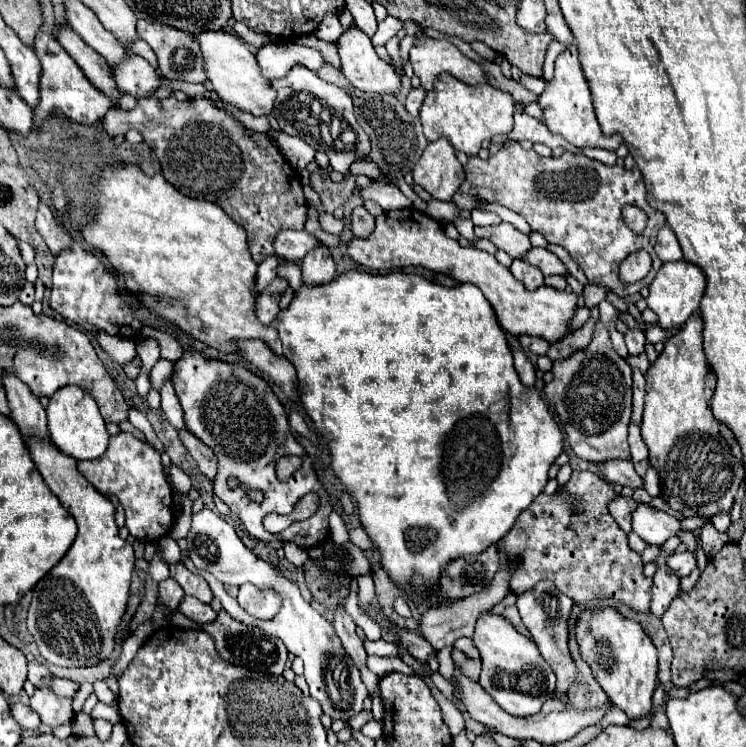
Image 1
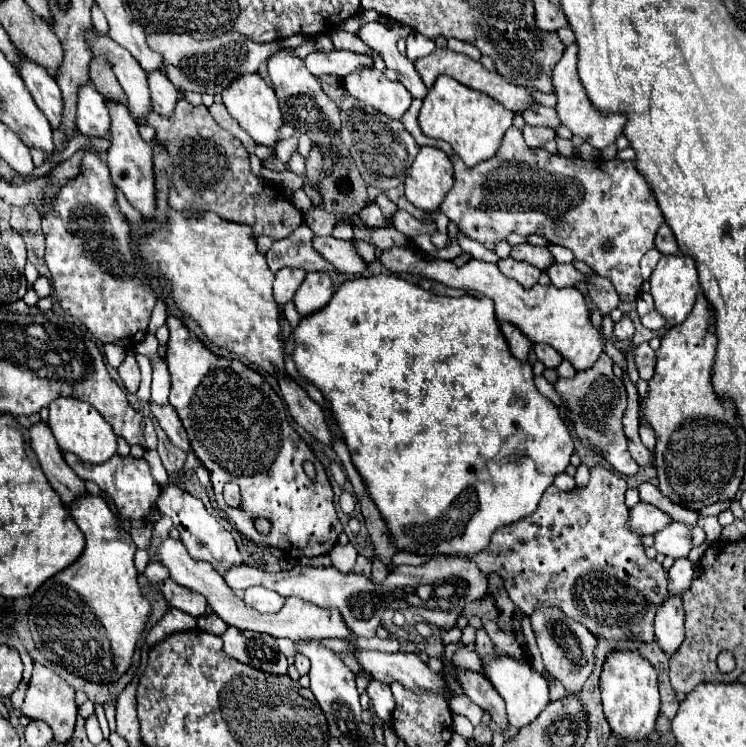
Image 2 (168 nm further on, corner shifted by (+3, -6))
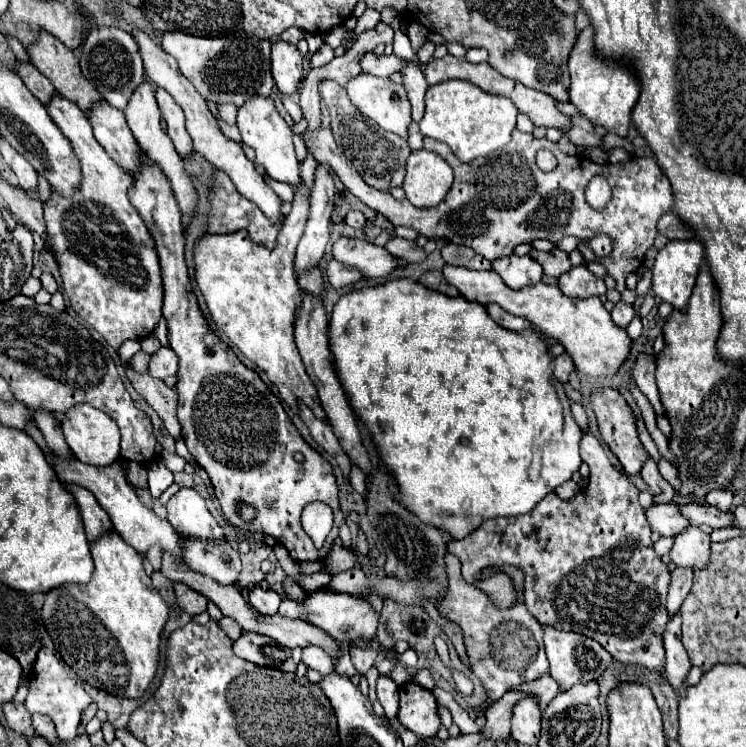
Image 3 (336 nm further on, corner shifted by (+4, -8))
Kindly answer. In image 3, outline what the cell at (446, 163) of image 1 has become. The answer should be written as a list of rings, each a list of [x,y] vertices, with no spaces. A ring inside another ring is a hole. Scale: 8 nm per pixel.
[[[412,152],[406,162],[402,190],[414,206],[436,206],[452,186],[452,168],[434,152]]]

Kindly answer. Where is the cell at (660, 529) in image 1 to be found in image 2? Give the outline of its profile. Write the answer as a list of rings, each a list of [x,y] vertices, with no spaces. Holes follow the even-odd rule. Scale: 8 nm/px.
[[[671,522],[667,524],[663,530],[653,532],[651,534],[655,540],[655,550],[671,556],[671,558],[687,558],[689,550],[691,550],[691,530],[689,526],[681,524],[681,522]]]

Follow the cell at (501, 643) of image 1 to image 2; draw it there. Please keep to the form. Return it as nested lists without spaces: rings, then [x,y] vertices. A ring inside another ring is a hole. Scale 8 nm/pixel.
[[[479,628],[475,634],[475,652],[481,656],[483,676],[495,686],[495,690],[507,704],[509,724],[517,730],[531,724],[539,716],[539,712],[549,704],[549,686],[547,686],[545,678],[533,668],[531,662],[519,662],[511,656],[499,656],[495,652],[495,644],[491,642],[485,628]]]

